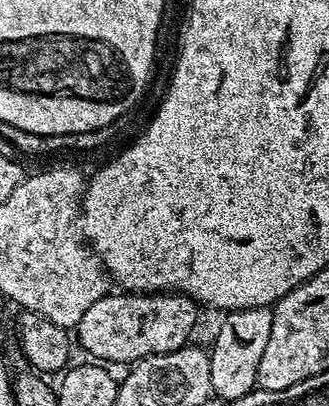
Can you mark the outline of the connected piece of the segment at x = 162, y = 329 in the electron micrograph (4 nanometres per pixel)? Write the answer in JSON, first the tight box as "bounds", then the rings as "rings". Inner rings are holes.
{"bounds":[73,293,200,365],"rings":[[[108,293],[101,297],[101,301],[93,301],[89,309],[81,317],[81,321],[73,328],[77,336],[77,343],[88,351],[90,358],[102,361],[104,364],[124,363],[130,365],[150,355],[164,355],[173,353],[177,349],[188,346],[192,342],[191,334],[199,323],[200,304],[187,295],[178,293]]]}

